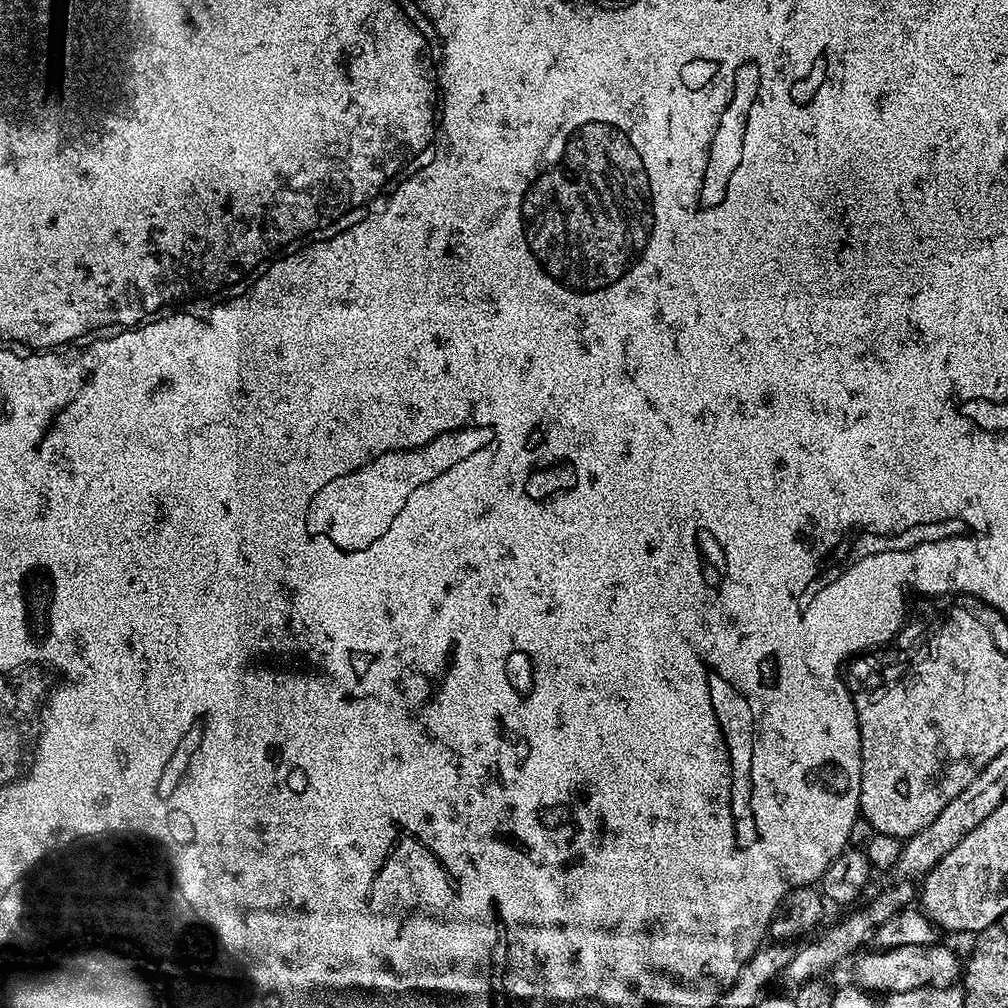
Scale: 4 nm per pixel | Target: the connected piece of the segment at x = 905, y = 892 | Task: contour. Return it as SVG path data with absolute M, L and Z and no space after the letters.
M900 882L897 888L888 888L885 892L878 893L865 908L860 908L857 912L842 917L837 924L830 925L828 929L825 927L814 938L817 940L804 945L800 950L798 948L793 951L790 962L785 966L782 973L782 980L789 984L789 989L795 990L806 982L821 979L825 974L828 974L824 972L830 971L839 960L844 960L847 956L849 958L855 957L865 947L865 945L863 946L864 942L866 944L871 941L872 933L878 926L882 926L882 922L886 922L886 918L890 918L902 908L909 907L917 899L917 896L917 885L912 882Z

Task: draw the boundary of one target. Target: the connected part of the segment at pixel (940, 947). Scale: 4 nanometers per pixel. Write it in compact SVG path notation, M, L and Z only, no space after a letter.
M943 942L926 946L894 946L871 951L857 955L854 960L857 984L855 987L869 994L909 992L919 988L950 988L962 976L961 957L959 960L955 950L947 948Z

